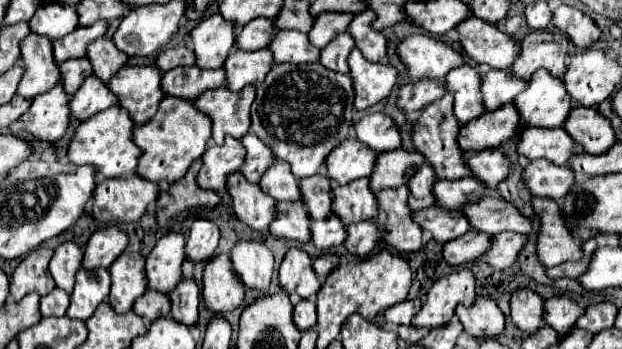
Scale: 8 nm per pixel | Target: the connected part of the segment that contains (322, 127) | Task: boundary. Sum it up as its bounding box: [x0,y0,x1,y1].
[251,63,353,179]

